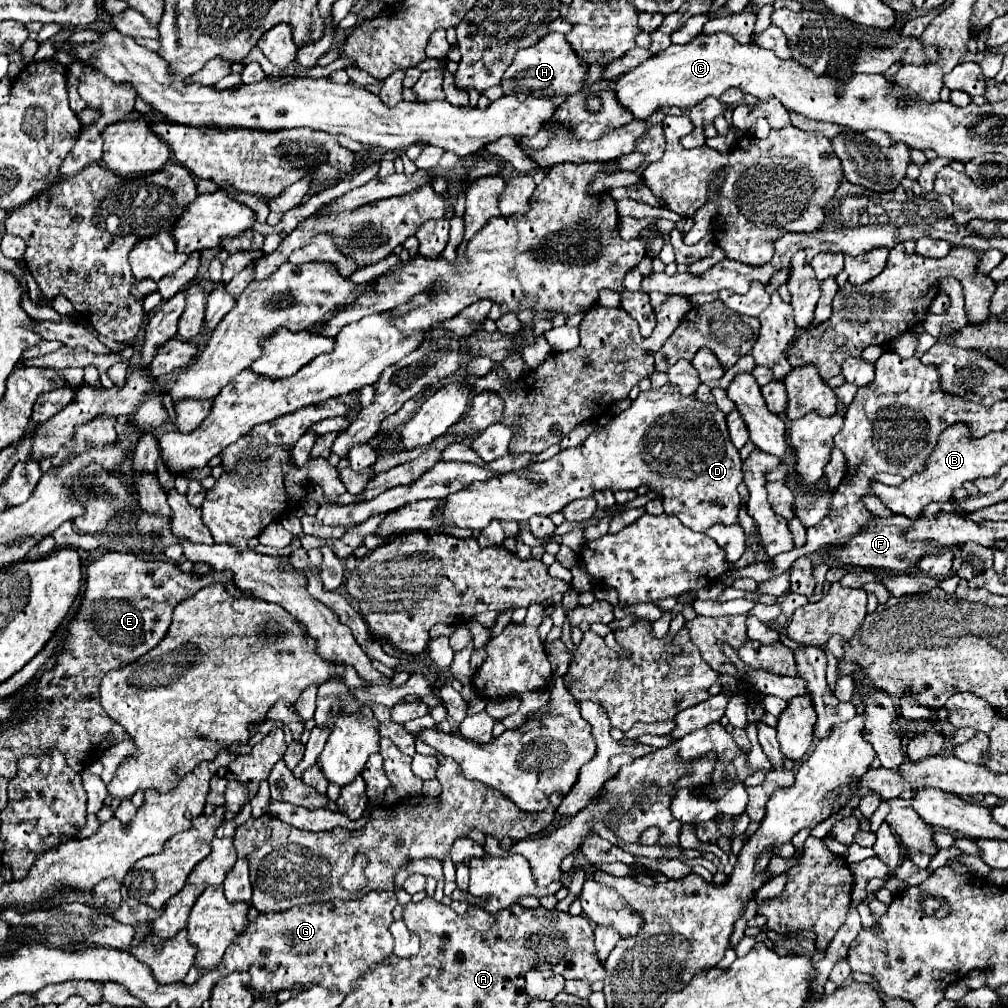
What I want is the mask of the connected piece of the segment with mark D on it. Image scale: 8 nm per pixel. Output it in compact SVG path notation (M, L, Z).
M670 382L660 388L650 388L640 392L632 406L618 416L614 416L606 426L598 426L580 446L562 450L554 458L546 462L536 462L526 470L532 474L544 476L542 482L532 482L532 478L524 478L524 470L500 474L490 478L488 482L472 482L468 488L452 494L446 498L442 506L440 520L444 524L456 524L460 528L482 530L494 518L496 520L516 520L526 522L530 516L550 516L560 512L566 504L578 498L590 498L598 490L636 490L638 486L648 486L650 490L660 494L664 512L680 518L684 526L696 532L706 532L712 524L738 524L738 510L740 510L740 496L738 484L743 481L743 461L738 450L732 446L726 426L726 414L716 410L712 404L704 404L694 396L680 396L680 390Z

